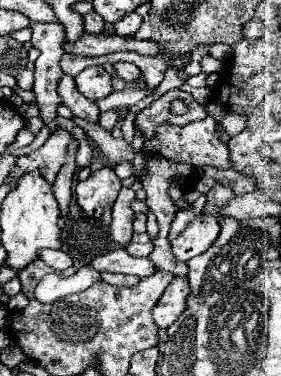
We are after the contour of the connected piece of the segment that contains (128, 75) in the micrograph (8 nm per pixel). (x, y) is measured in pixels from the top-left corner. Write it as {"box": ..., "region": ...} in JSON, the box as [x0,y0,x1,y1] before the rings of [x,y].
{"box":[113,62,141,82],"region":[[[117,62],[113,68],[115,68],[117,76],[121,76],[127,82],[135,82],[141,76],[141,70],[131,62]]]}

